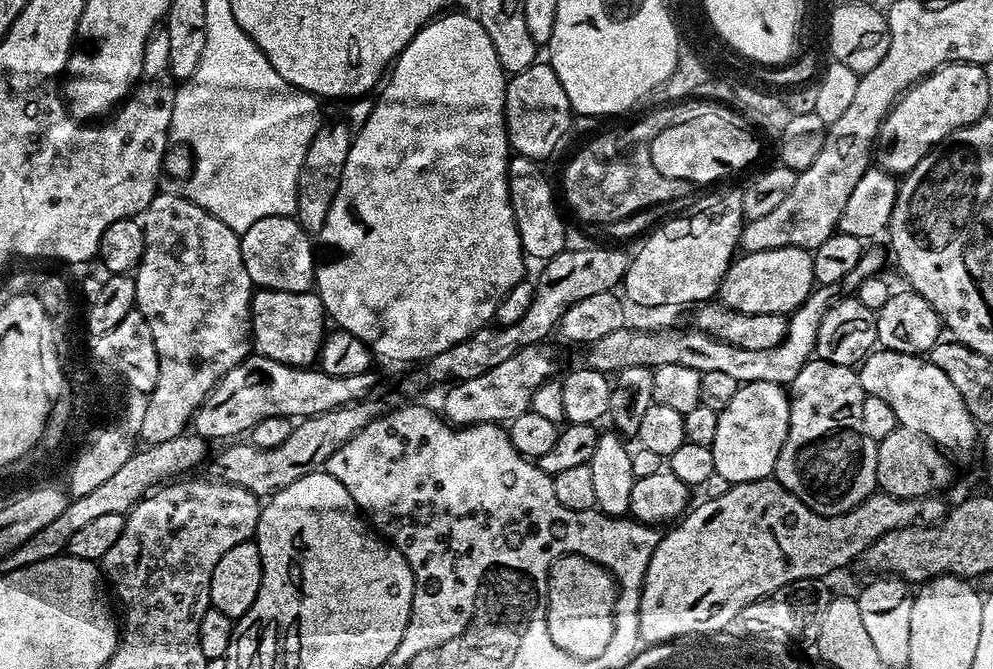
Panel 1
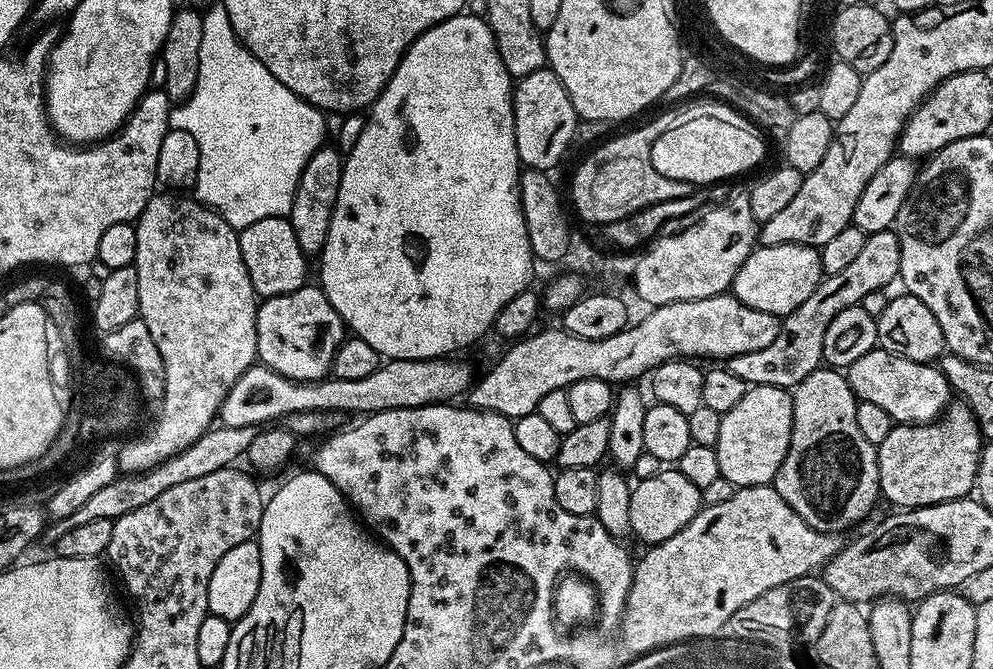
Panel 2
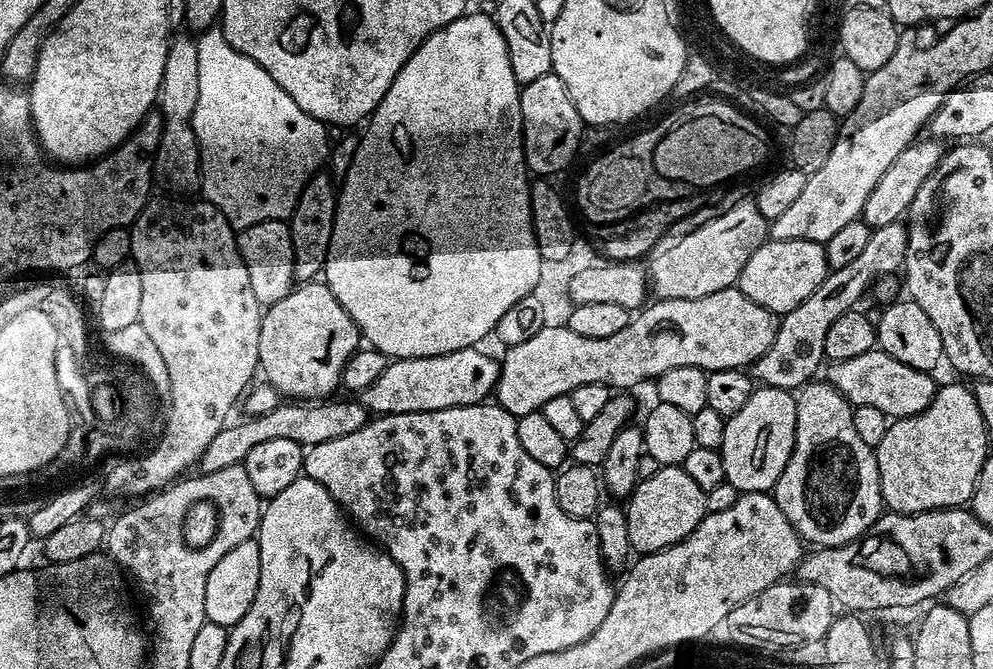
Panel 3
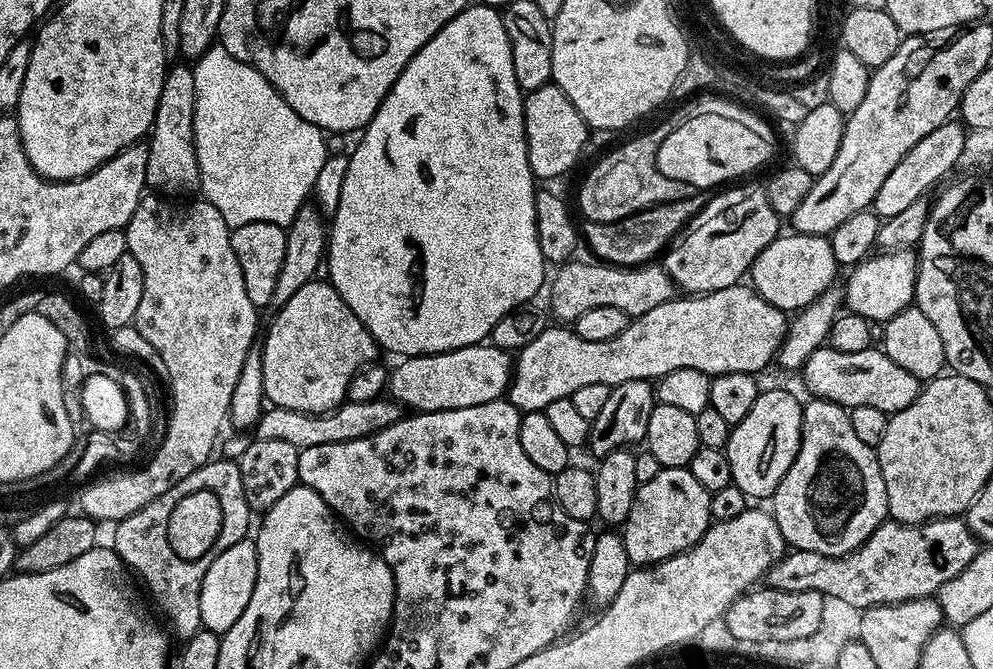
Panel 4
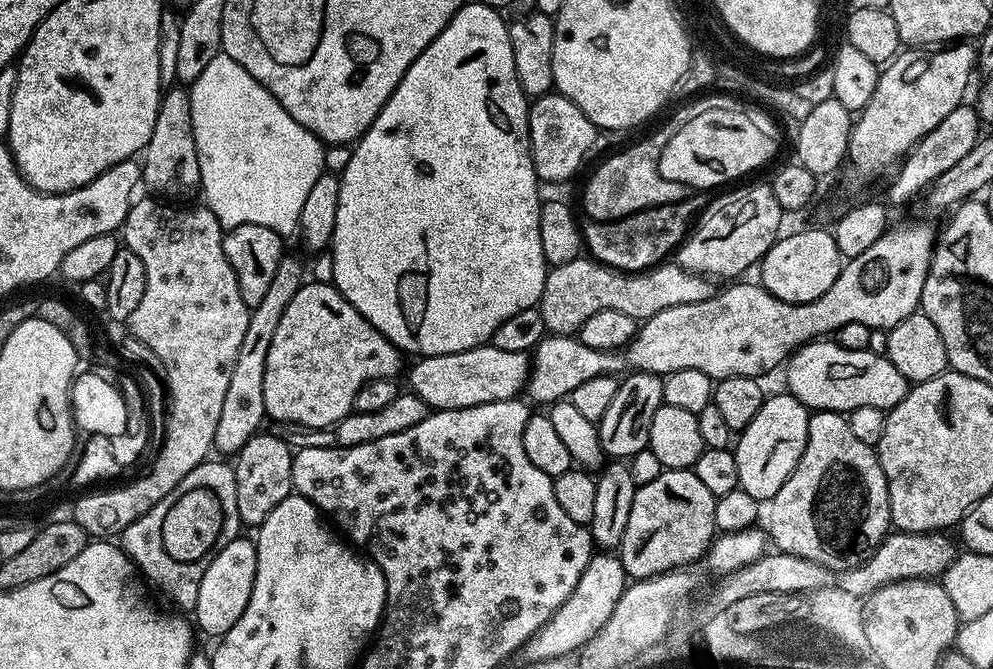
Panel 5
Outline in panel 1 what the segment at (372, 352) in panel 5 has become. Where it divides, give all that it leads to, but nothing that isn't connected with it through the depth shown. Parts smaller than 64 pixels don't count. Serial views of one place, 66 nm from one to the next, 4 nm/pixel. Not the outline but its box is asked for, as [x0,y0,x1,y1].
[252,288,326,368]

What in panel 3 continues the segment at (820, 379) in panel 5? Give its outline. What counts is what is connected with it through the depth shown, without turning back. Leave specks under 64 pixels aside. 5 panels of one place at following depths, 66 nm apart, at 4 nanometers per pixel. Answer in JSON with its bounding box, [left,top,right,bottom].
[826,350,938,418]

